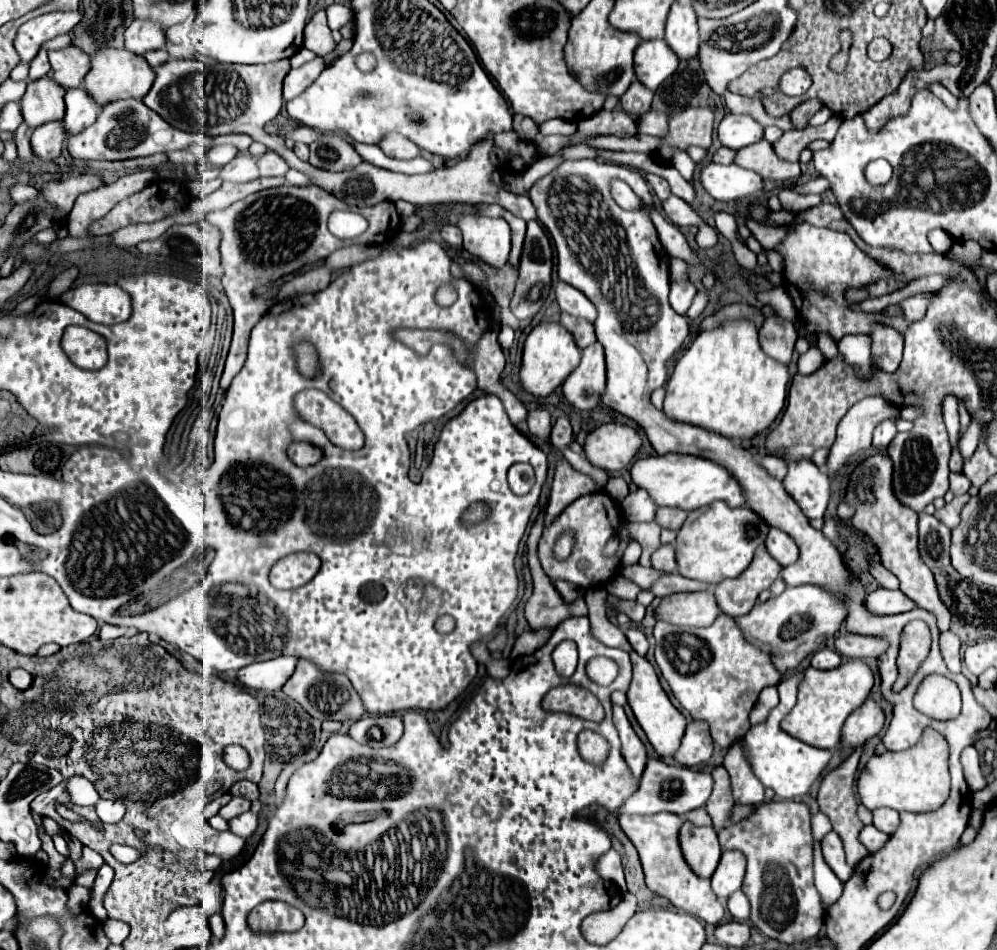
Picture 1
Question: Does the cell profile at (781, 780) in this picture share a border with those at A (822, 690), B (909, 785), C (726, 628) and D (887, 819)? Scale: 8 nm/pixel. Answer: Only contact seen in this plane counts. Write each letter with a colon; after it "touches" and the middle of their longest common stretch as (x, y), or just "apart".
A: touches (790, 712)
B: apart
C: touches (746, 732)
D: apart

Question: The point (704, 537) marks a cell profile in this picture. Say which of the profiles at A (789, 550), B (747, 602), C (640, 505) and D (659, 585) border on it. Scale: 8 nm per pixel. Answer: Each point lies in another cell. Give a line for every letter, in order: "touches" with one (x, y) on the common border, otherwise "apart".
A: touches (767, 535)
B: touches (744, 570)
C: apart
D: touches (693, 579)

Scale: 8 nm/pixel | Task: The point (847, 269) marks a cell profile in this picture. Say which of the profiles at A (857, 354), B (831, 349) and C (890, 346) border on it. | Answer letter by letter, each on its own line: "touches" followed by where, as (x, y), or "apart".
A: touches (853, 334)
B: touches (826, 333)
C: touches (884, 325)

